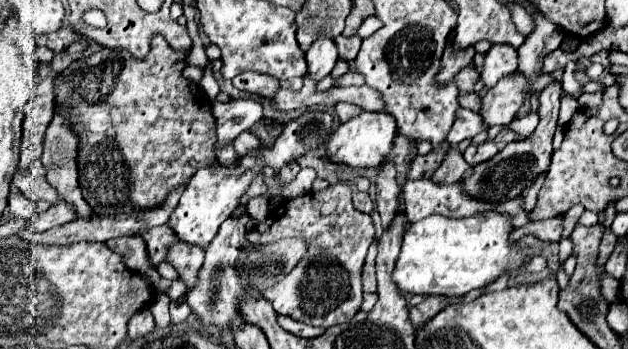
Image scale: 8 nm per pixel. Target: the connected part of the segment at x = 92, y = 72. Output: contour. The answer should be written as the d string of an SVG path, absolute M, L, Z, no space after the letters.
M155 35L148 57L142 61L124 49L102 49L86 59L74 61L56 75L54 111L66 115L70 129L80 139L78 181L86 203L98 215L128 215L160 207L160 203L166 201L166 195L184 185L196 169L216 161L212 153L212 145L216 141L216 119L212 115L210 101L198 83L180 75L186 53L178 53L176 71L176 53L178 51L174 51L162 35Z

